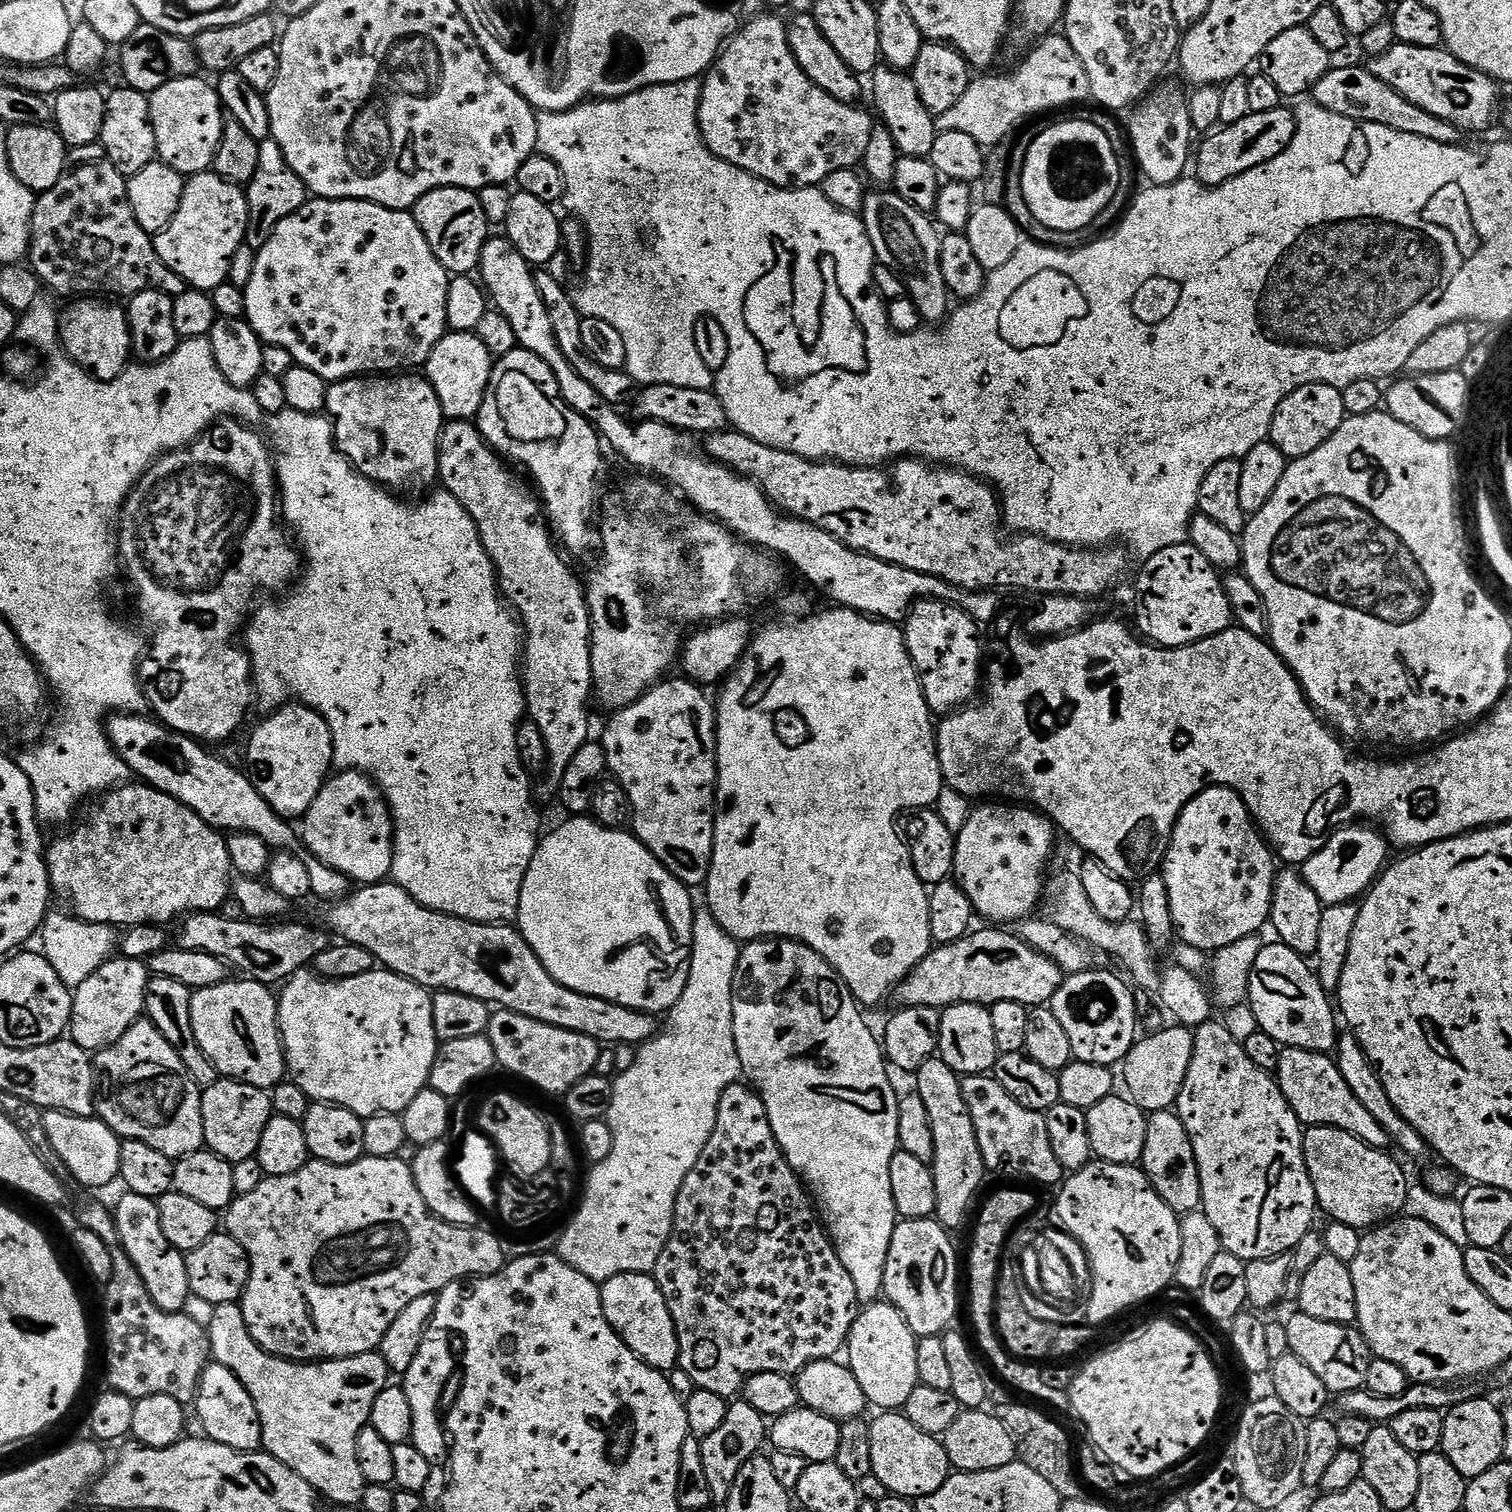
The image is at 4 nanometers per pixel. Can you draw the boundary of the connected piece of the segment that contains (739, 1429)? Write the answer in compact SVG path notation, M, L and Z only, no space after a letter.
M736 1398L731 1401L726 1410L726 1418L722 1421L722 1426L714 1430L714 1434L703 1437L700 1440L702 1446L702 1462L706 1473L706 1478L710 1485L712 1503L716 1506L723 1506L730 1498L730 1490L734 1490L734 1478L756 1456L761 1455L760 1448L770 1436L769 1421L754 1406L750 1406L743 1398Z

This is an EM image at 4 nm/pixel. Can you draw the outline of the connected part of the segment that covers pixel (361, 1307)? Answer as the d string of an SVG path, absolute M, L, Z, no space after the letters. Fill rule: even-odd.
M365 1156L353 1164L327 1164L321 1160L309 1159L302 1170L285 1176L269 1176L262 1181L250 1194L242 1194L233 1200L222 1216L222 1224L227 1235L232 1236L246 1250L250 1262L248 1285L242 1297L242 1307L246 1326L258 1342L272 1356L281 1356L284 1360L297 1362L319 1362L321 1360L341 1360L351 1356L361 1356L367 1352L375 1352L380 1347L386 1330L390 1330L390 1322L414 1302L414 1298L436 1296L446 1286L455 1280L466 1280L477 1276L489 1276L502 1270L506 1263L504 1248L500 1240L492 1232L483 1232L480 1226L474 1228L459 1228L440 1220L426 1206L422 1194L418 1194L418 1186L414 1182L412 1166L406 1162L390 1158L374 1158Z

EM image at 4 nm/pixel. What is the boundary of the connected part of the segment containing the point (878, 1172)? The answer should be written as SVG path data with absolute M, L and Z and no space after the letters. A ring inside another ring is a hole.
M769 938L766 940L754 940L745 943L740 950L738 958L738 970L734 978L734 1042L738 1046L738 1058L740 1059L740 1071L743 1079L762 1098L766 1106L766 1118L770 1118L770 1130L774 1130L774 1138L778 1138L778 1146L790 1162L790 1166L804 1182L808 1189L818 1215L828 1233L832 1237L832 1244L836 1248L838 1258L842 1258L842 1266L850 1270L850 1278L854 1282L857 1301L867 1306L877 1303L884 1291L884 1271L886 1270L886 1254L890 1250L890 1238L894 1234L898 1217L894 1206L894 1194L890 1194L890 1158L900 1148L898 1138L898 1110L900 1109L900 1096L888 1077L889 1065L881 1041L868 1029L864 1021L861 1005L856 1003L852 991L844 985L844 979L837 974L830 962L822 958L812 948L799 944L796 940L778 940Z

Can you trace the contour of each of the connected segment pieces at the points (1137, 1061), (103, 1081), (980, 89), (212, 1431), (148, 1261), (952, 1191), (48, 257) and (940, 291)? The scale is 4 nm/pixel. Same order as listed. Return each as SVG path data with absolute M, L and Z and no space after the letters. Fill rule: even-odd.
M1183 1026L1171 1027L1164 1028L1145 1040L1144 1037L1137 1039L1122 1062L1122 1084L1128 1087L1127 1095L1148 1114L1167 1112L1175 1105L1182 1090L1182 1082L1186 1082L1186 1070L1190 1070L1193 1033Z
M139 1018L134 1021L122 1038L95 1053L94 1063L98 1085L96 1116L110 1126L116 1136L146 1142L146 1146L154 1146L158 1154L166 1154L174 1162L205 1147L200 1101L202 1089L193 1082L192 1075L186 1070L182 1058L178 1058L174 1046L162 1038L158 1026L154 1026L151 1020Z
M1049 34L1036 46L1017 66L1013 76L980 74L973 78L960 101L946 110L946 114L936 117L936 131L958 130L962 134L970 134L981 148L991 150L995 144L1002 143L1004 139L1007 141L1023 120L1051 108L1080 104L1084 99L1087 101L1092 95L1090 78L1086 78L1086 70L1082 70L1082 62L1078 62L1078 54L1074 54L1074 46L1070 46L1068 39L1063 34Z
M215 1362L209 1363L202 1374L200 1388L196 1391L194 1401L195 1419L202 1422L204 1436L218 1442L222 1446L230 1446L230 1450L239 1452L258 1452L264 1447L262 1438L262 1422L258 1418L258 1406L254 1406L254 1398L238 1382L238 1378L226 1366Z
M125 1191L123 1195L124 1197L116 1204L119 1247L124 1248L128 1257L134 1262L152 1301L167 1312L185 1311L184 1303L190 1300L185 1253L170 1246L170 1242L166 1242L166 1234L162 1234L162 1222L158 1218L158 1206L155 1200L130 1191Z
M933 1058L924 1063L914 1073L914 1090L926 1106L930 1117L930 1134L934 1134L934 1190L936 1191L936 1214L945 1228L955 1230L968 1216L968 1207L986 1177L982 1150L978 1146L978 1136L974 1134L974 1122L970 1122L970 1110L966 1110L966 1098L962 1098L962 1077L946 1062Z
M98 142L90 146L71 149L68 153L66 166L62 170L62 178L58 178L58 182L54 182L54 186L50 186L50 190L37 195L34 214L32 215L32 238L28 245L27 259L30 261L30 267L40 280L41 285L45 289L53 288L58 295L68 296L66 298L95 297L97 294L104 298L120 298L118 296L131 298L137 296L139 292L145 292L151 288L159 288L167 296L174 297L186 291L184 280L178 278L178 274L171 272L158 258L153 237L146 230L142 230L142 226L138 226L138 218L134 218L134 210L130 206L127 179L114 166L114 162L110 162L106 150Z
M895 190L872 191L864 197L862 219L866 226L866 234L874 246L877 261L890 266L890 270L898 274L898 278L904 284L906 296L916 304L921 321L943 321L950 312L950 293L946 286L946 278L942 278L942 236L937 225L925 213L910 206L910 202L903 200Z

